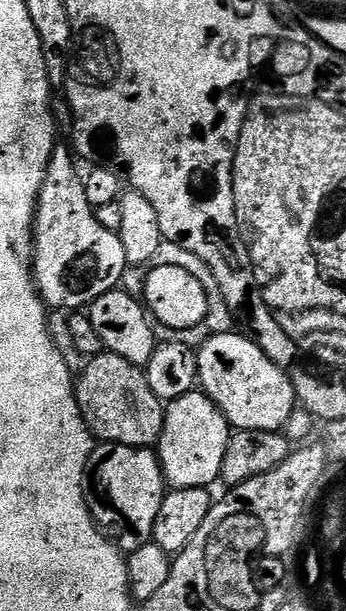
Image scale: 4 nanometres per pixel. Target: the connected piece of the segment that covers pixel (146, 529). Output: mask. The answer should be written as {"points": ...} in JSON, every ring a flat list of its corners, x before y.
{"points":[[99,443,91,454,84,473,85,506,105,535,112,538,121,550,129,554,153,541,153,530,166,495,166,479,160,466,159,455,151,449,139,446]]}

